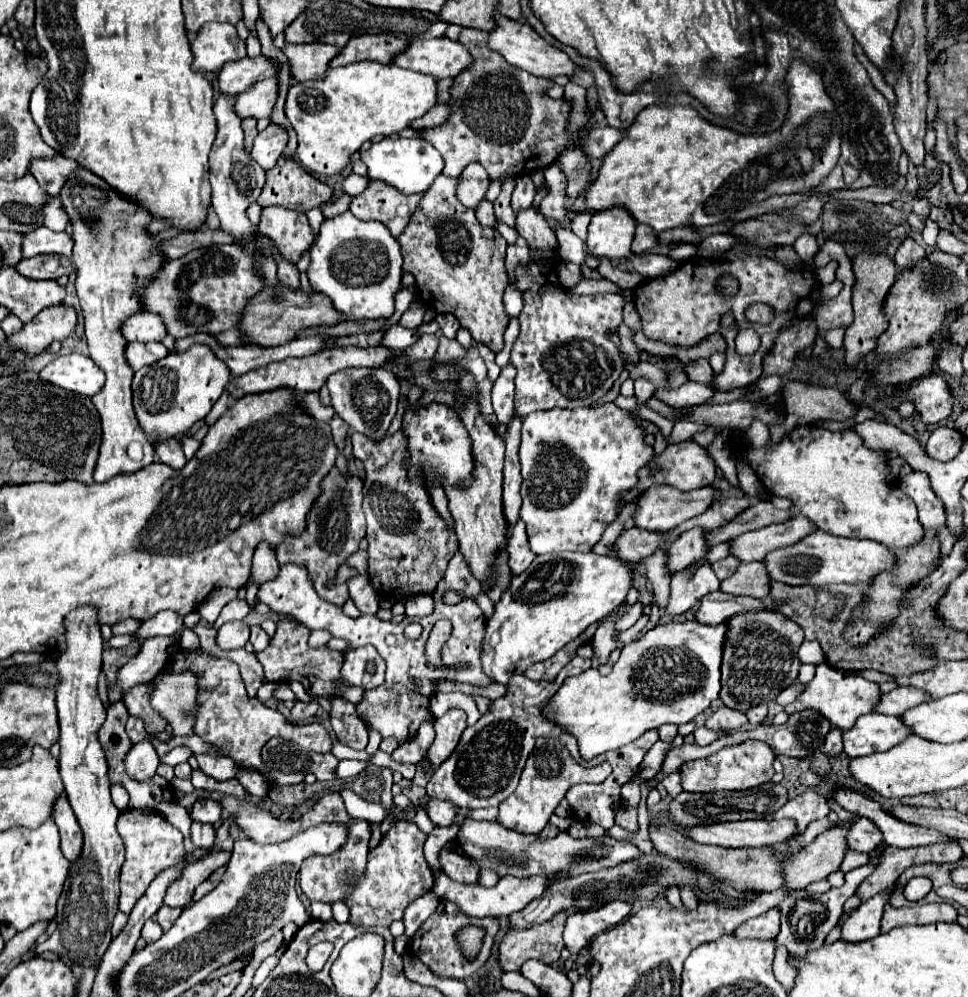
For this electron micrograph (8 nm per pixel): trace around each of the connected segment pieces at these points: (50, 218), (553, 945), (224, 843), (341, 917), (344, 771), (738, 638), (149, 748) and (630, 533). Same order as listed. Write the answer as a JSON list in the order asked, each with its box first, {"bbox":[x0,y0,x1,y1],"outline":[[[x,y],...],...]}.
[{"bbox":[41,197,69,231],"outline":[[[49,197],[41,211],[43,211],[43,219],[45,219],[47,227],[51,227],[53,231],[63,231],[65,229],[69,217],[65,215],[59,197]]]},{"bbox":[497,915,567,971],"outline":[[[557,915],[555,919],[541,923],[539,927],[531,927],[527,931],[507,931],[497,953],[499,969],[519,971],[521,965],[529,959],[537,959],[547,965],[557,961],[563,949],[561,933],[565,917],[567,915]]]},{"bbox":[215,819,233,851],"outline":[[[227,819],[223,822],[221,827],[217,829],[217,843],[215,843],[215,847],[221,851],[221,849],[227,849],[227,851],[231,851],[231,847],[233,847],[233,839],[229,837],[229,828],[233,825],[233,821],[231,819]]]},{"bbox":[332,901,350,923],"outline":[[[343,901],[332,904],[333,919],[338,923],[346,923],[350,917],[350,910]]]},{"bbox":[335,761,367,779],"outline":[[[339,761],[337,769],[335,769],[335,775],[339,775],[341,779],[347,779],[347,777],[353,777],[353,775],[359,775],[363,769],[367,767],[365,761]]]},{"bbox":[721,609,803,711],"outline":[[[757,609],[733,615],[727,621],[723,645],[721,701],[737,711],[773,701],[783,689],[797,681],[801,667],[797,651],[803,639],[803,629],[777,609]]]},{"bbox":[125,743,157,781],"outline":[[[135,743],[129,753],[125,755],[125,771],[135,781],[147,781],[153,779],[157,771],[157,753],[151,743]]]},{"bbox":[613,527,663,563],"outline":[[[633,527],[633,529],[625,529],[617,537],[617,541],[613,543],[613,549],[621,559],[639,563],[641,559],[645,559],[657,551],[661,539],[663,539],[663,535],[659,535],[659,533],[651,533],[651,531]]]}]

